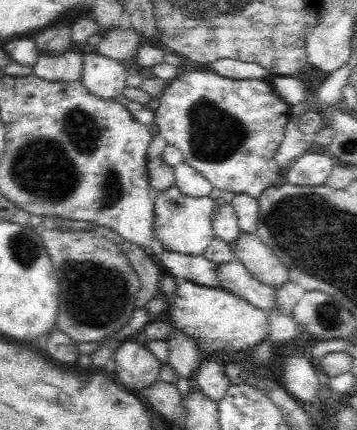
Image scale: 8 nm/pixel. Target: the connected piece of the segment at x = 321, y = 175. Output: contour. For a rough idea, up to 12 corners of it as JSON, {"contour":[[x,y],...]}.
{"contour":[[297,158],[287,172],[293,185],[320,186],[331,176],[335,158]]}

